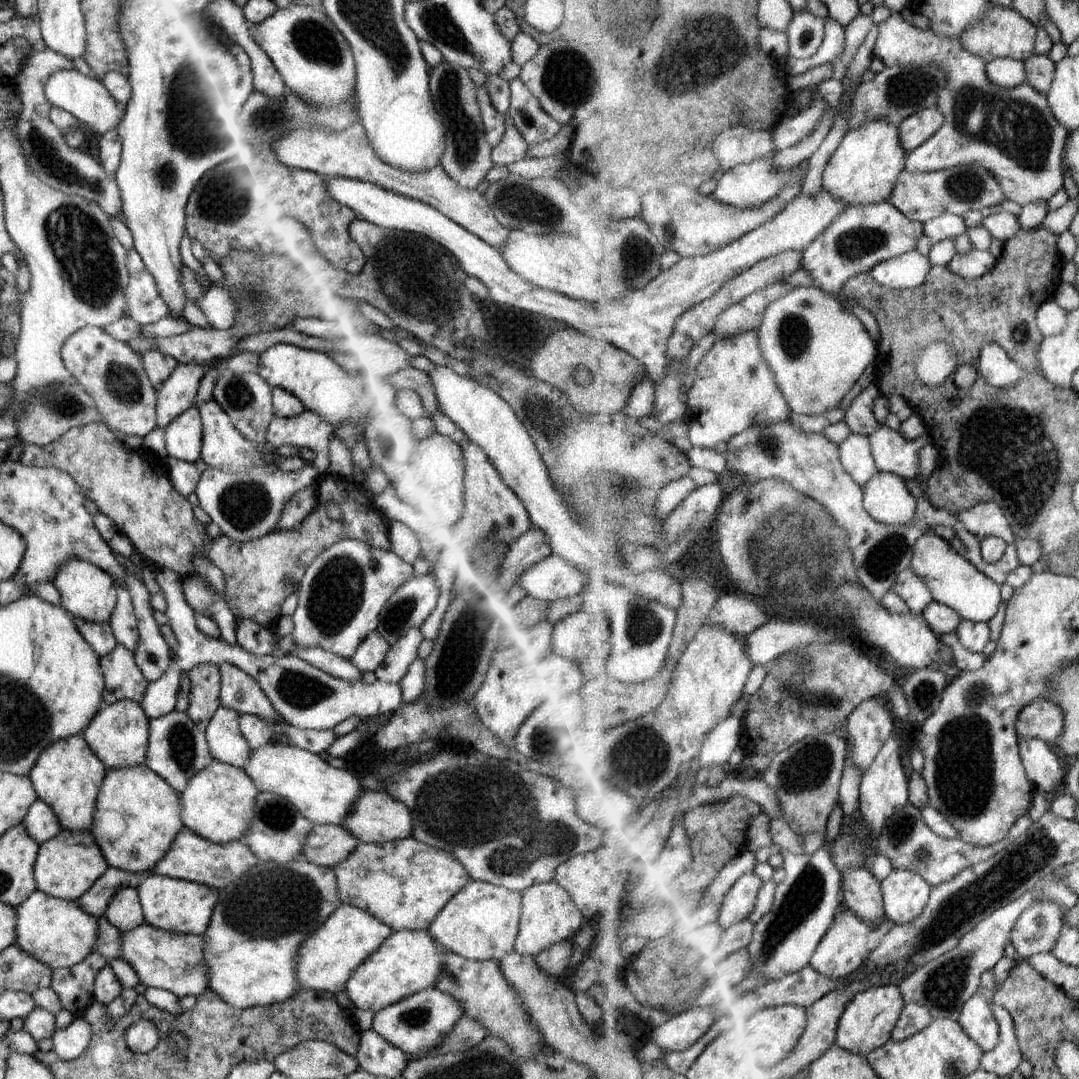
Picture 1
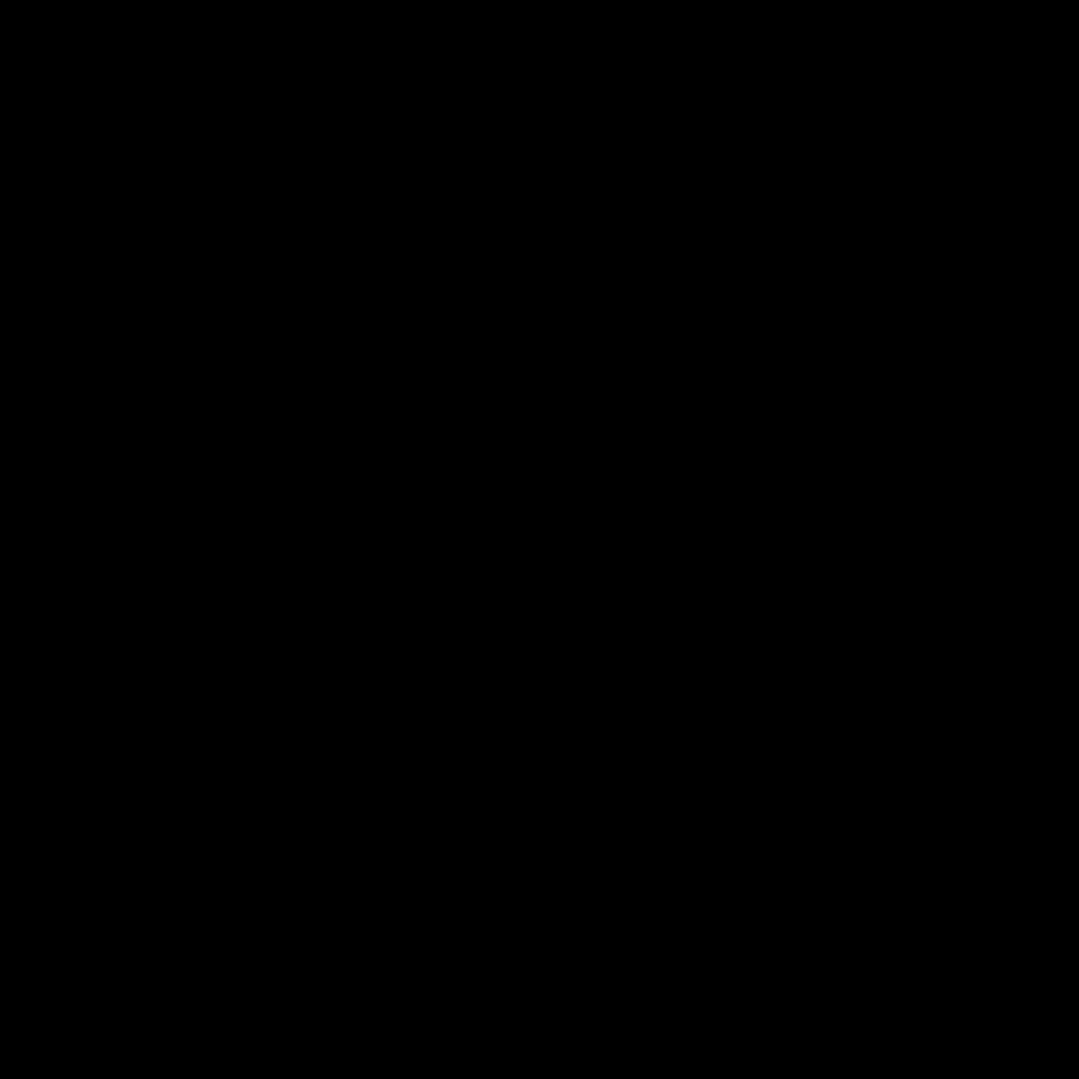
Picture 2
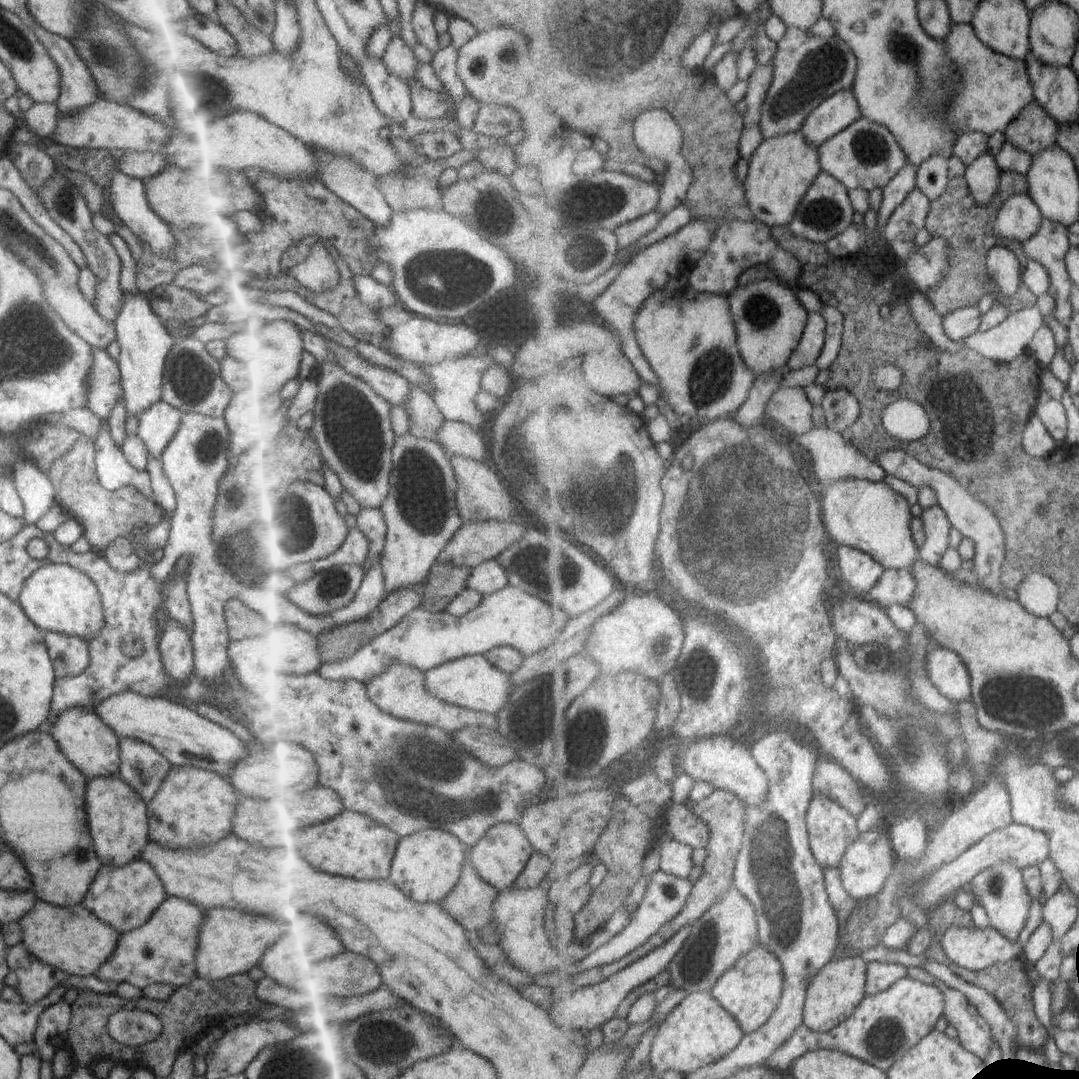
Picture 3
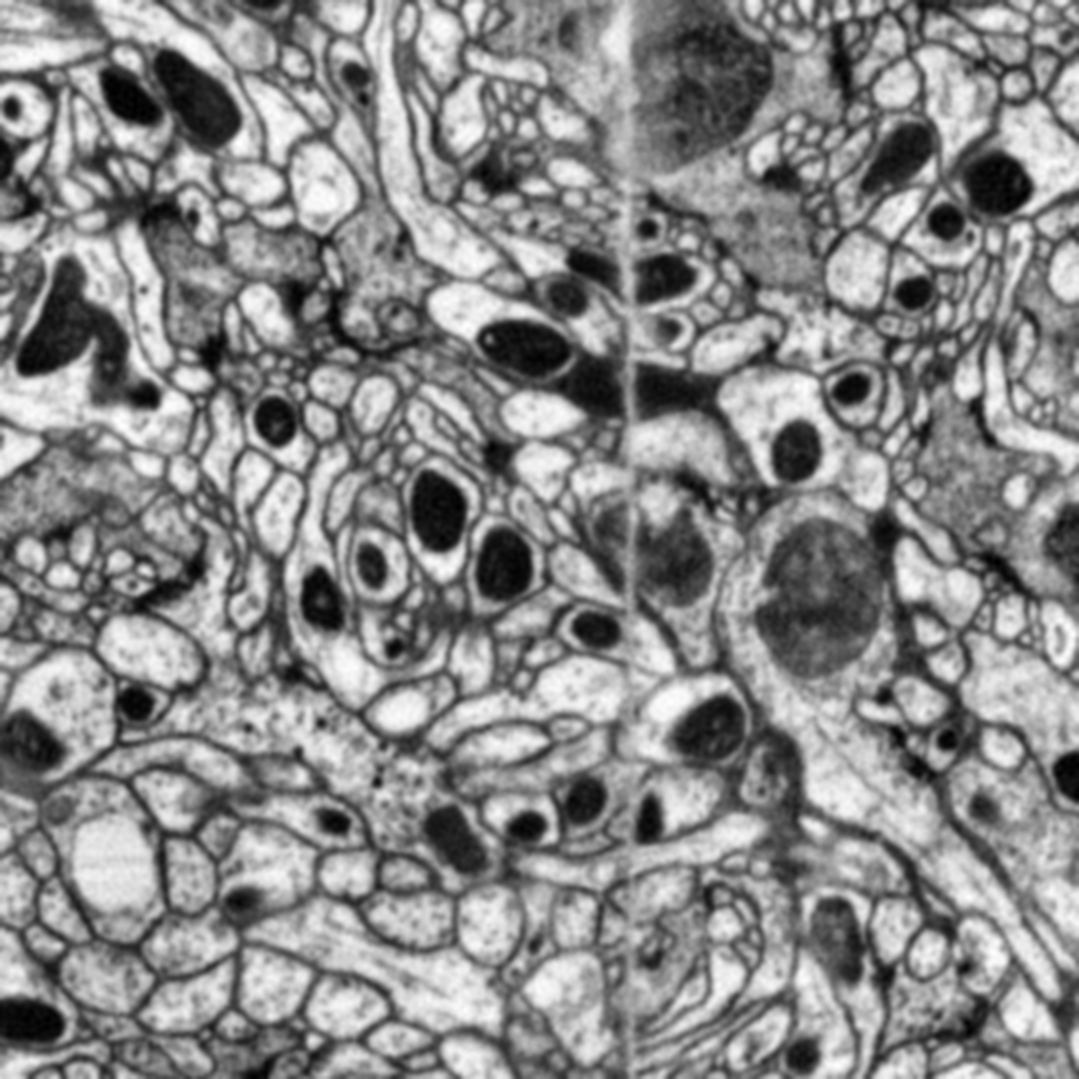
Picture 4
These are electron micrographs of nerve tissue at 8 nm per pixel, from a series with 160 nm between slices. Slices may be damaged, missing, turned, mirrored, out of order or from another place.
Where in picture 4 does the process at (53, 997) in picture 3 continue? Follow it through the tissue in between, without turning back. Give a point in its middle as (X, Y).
(84, 1076)

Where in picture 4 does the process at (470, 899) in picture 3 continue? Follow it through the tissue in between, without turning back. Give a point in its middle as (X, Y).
(536, 897)

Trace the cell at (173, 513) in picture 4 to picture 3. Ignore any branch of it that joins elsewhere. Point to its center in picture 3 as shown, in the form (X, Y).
(104, 515)

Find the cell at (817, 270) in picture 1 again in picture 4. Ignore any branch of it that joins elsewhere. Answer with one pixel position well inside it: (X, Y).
(912, 292)

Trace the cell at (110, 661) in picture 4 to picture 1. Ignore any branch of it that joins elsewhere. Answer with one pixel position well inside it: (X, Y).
(87, 592)

